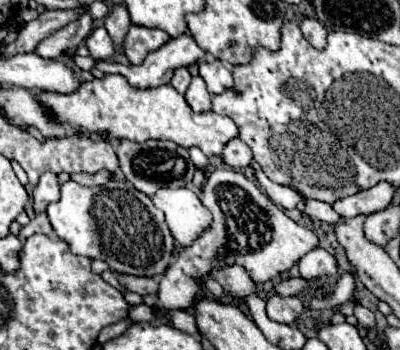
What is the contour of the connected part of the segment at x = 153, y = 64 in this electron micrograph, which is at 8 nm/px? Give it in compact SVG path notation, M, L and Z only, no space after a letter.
M183 34L179 38L169 40L155 52L151 52L145 58L145 62L139 66L133 66L133 64L125 66L125 64L99 60L97 68L107 74L125 76L133 88L155 88L161 84L169 84L177 68L191 66L203 56L205 52L197 46L197 42L189 34Z

